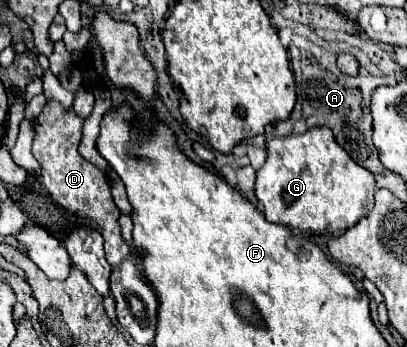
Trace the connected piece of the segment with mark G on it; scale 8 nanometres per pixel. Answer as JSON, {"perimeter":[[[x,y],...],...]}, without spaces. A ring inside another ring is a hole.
{"perimeter":[[[313,127],[301,135],[293,133],[271,139],[267,143],[267,161],[257,171],[255,181],[255,195],[263,205],[267,221],[285,225],[289,229],[313,231],[313,233],[339,233],[357,225],[357,221],[361,217],[367,217],[373,209],[373,191],[375,191],[375,179],[371,171],[357,165],[347,155],[347,151],[341,149],[329,127]]]}

